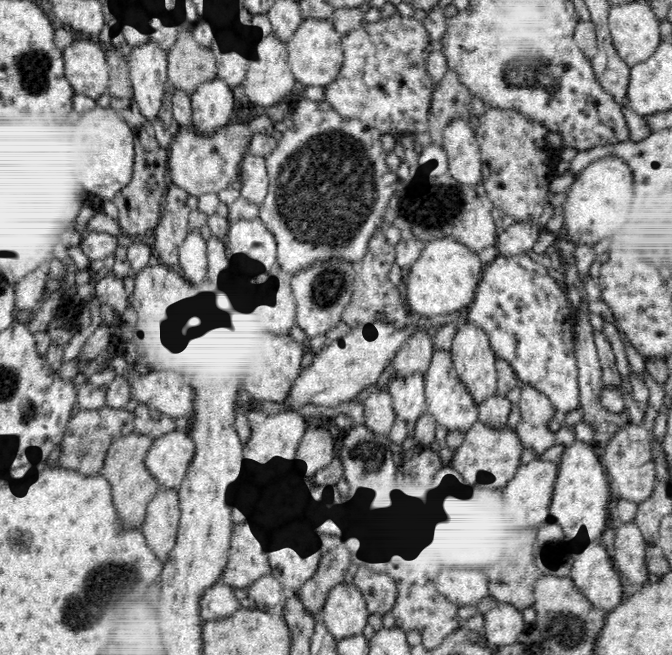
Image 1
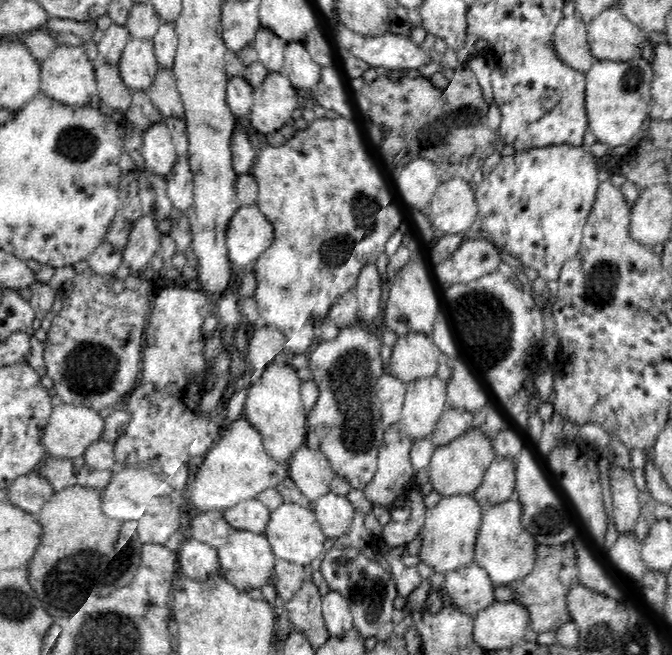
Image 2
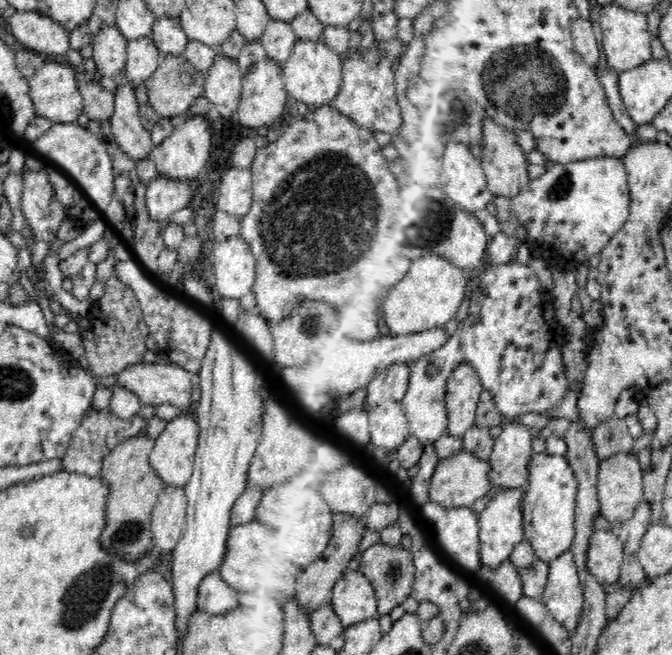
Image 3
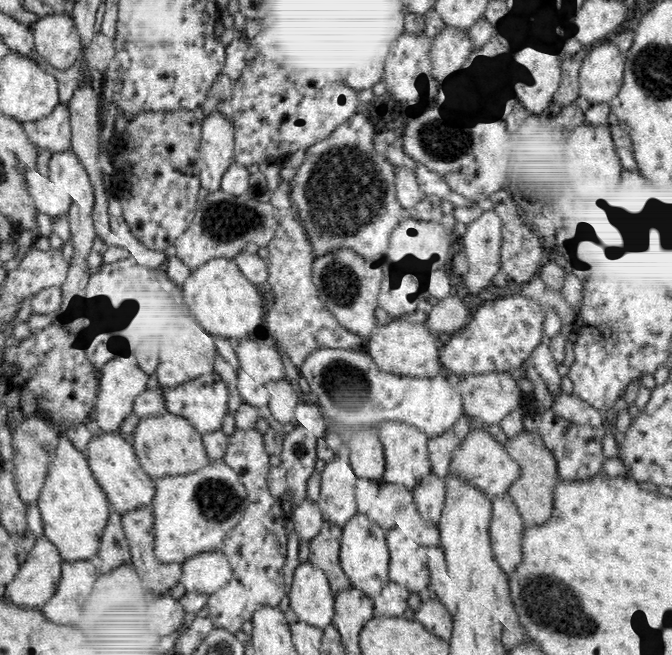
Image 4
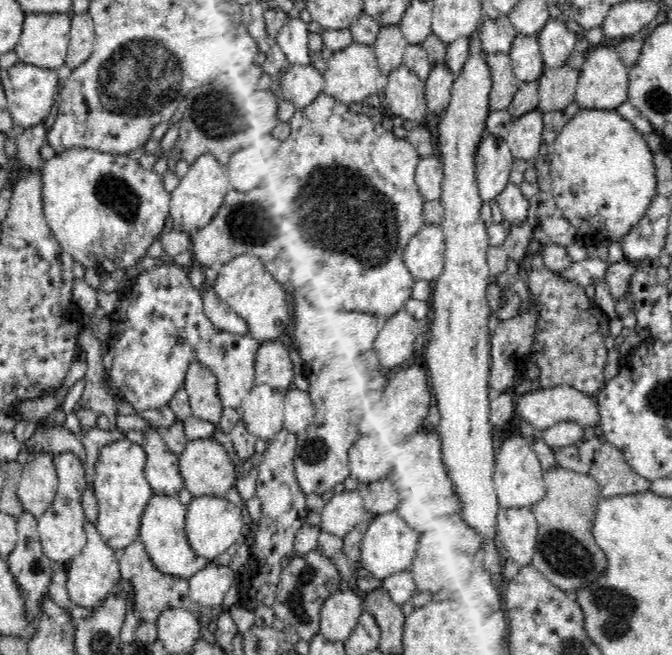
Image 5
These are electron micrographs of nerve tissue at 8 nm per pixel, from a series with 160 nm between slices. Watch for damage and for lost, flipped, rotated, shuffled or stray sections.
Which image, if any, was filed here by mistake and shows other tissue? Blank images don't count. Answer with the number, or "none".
none

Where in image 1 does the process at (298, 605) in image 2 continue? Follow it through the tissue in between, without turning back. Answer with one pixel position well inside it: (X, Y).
(324, 651)

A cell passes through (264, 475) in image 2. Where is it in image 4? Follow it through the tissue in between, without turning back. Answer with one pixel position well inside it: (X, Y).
(405, 450)

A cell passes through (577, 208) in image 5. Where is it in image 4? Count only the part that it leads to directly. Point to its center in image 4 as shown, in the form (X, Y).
(590, 161)

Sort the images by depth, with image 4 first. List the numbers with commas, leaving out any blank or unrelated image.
4, 1, 3, 5, 2

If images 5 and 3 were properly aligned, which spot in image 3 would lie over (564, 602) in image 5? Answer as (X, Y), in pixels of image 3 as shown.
(115, 594)

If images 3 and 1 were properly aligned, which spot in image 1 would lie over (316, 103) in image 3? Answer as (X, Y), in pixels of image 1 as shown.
(319, 90)

